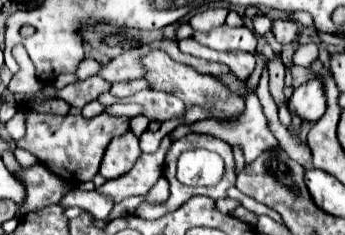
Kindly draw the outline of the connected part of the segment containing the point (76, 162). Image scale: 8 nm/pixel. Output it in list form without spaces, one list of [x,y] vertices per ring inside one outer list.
[[[28,113],[26,137],[16,141],[16,145],[36,155],[38,161],[46,163],[46,167],[50,167],[50,171],[54,171],[58,177],[72,183],[84,183],[98,173],[104,149],[110,143],[110,139],[122,135],[126,129],[128,129],[128,117],[122,119],[122,117],[112,117],[108,113],[102,113],[92,119],[86,119],[82,115],[60,117],[60,115]]]

